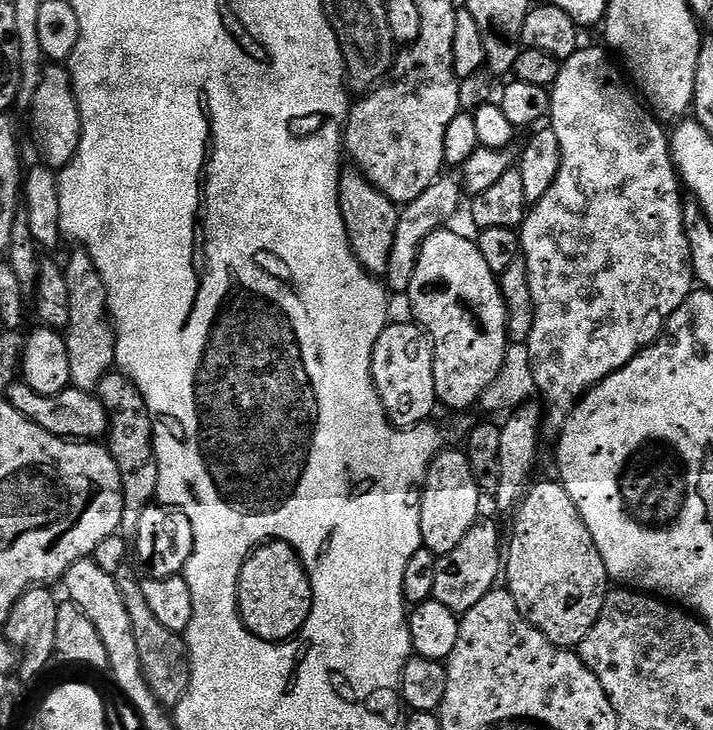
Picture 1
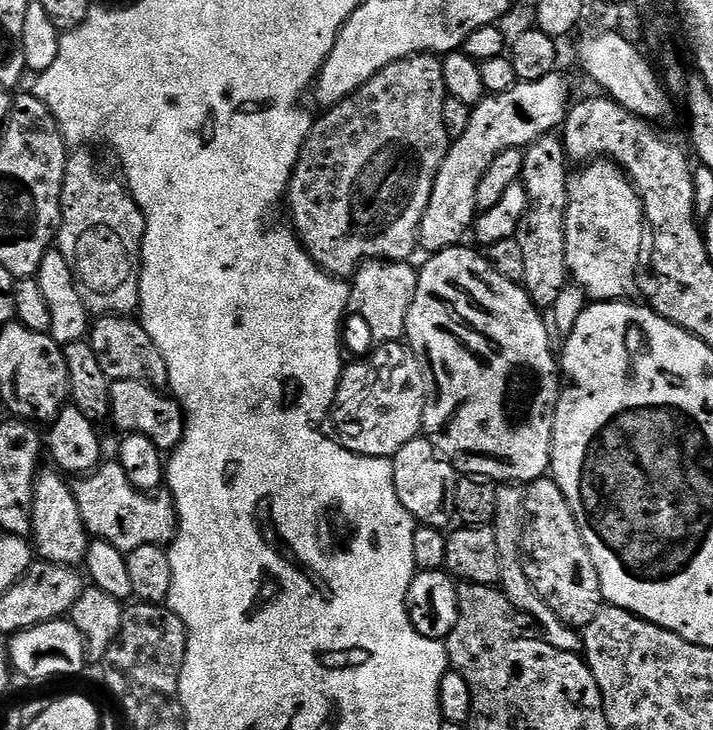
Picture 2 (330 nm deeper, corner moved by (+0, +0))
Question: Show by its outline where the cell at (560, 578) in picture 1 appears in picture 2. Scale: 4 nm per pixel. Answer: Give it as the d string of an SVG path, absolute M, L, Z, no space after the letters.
M551 478L533 480L531 484L524 488L524 539L522 541L522 547L526 557L524 569L530 578L530 582L534 586L536 593L540 595L567 624L573 626L589 624L589 622L598 614L598 610L602 607L602 601L604 600L604 595L600 589L600 575L594 566L594 558L590 558L590 550L582 538L582 530L578 530L578 522L574 518L574 510L570 510L570 502L566 502L566 494L562 494L562 490L556 485L556 481Z

